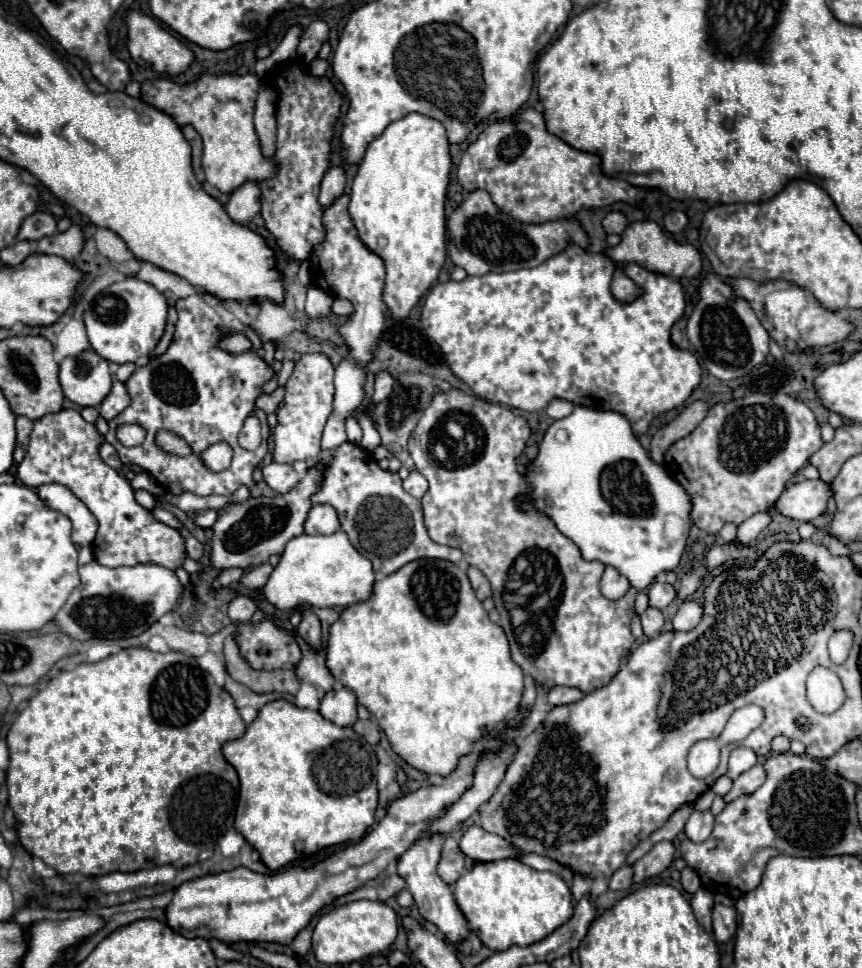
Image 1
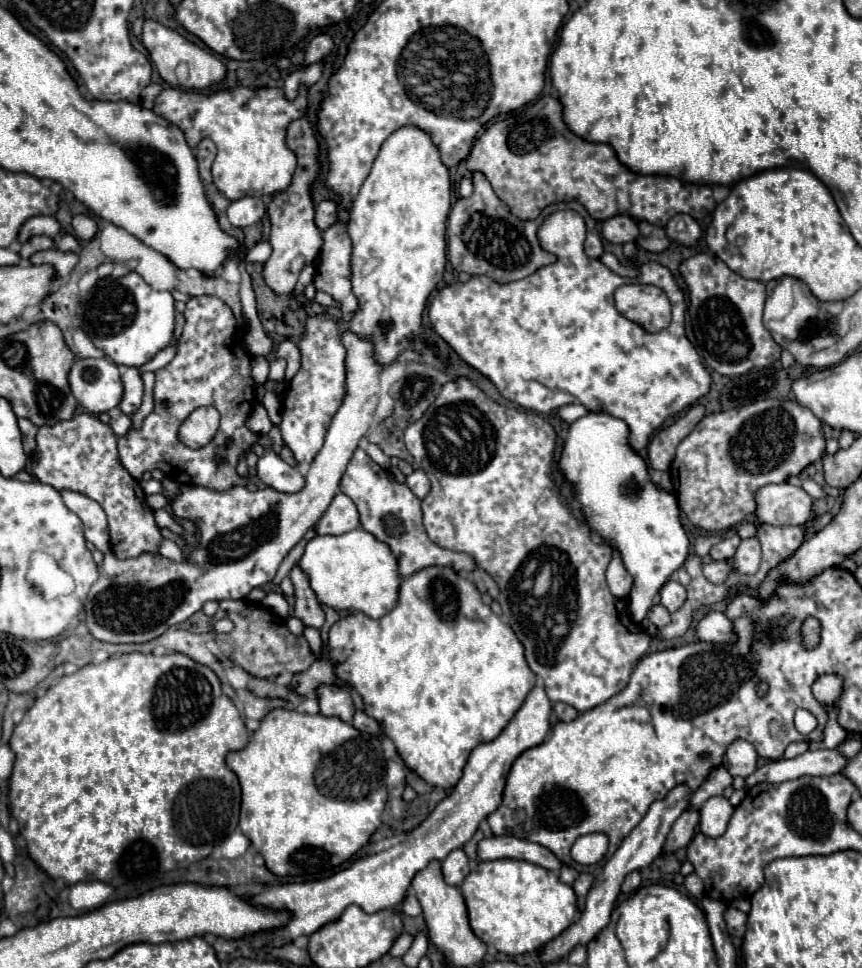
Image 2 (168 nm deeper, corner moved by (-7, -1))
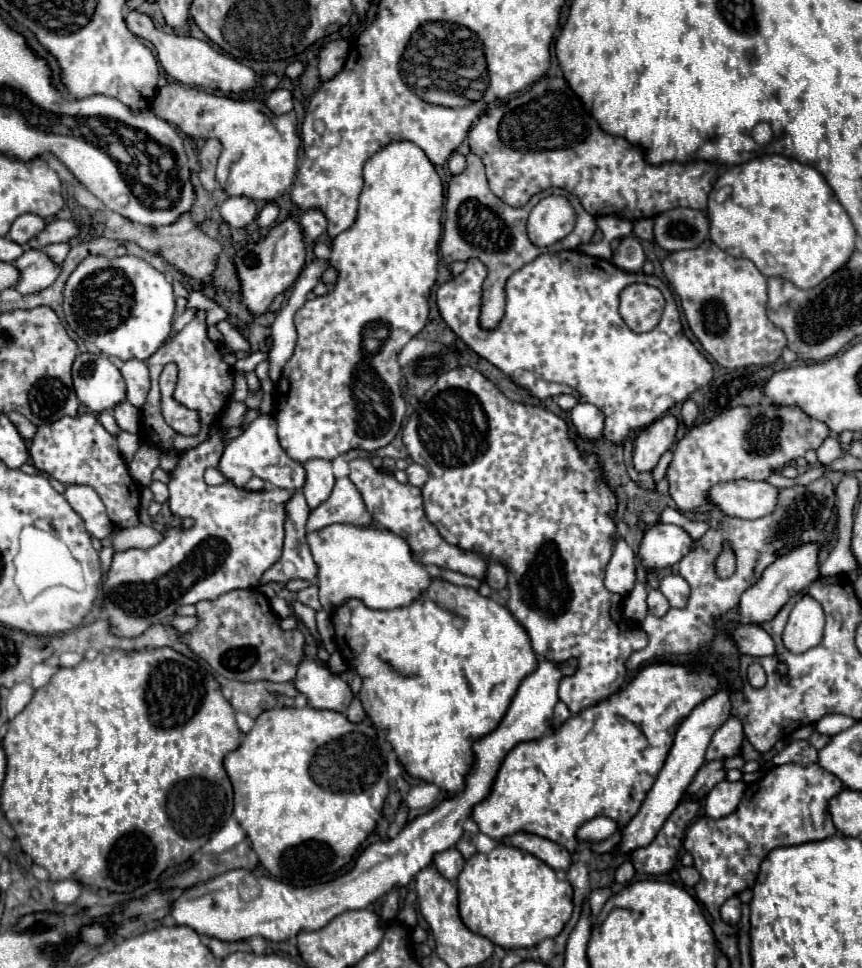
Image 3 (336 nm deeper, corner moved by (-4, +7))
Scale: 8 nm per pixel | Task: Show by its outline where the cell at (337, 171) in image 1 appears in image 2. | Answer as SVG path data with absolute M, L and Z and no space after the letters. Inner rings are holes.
M321 201L315 209L315 225L317 229L325 231L337 221L337 205L335 201Z

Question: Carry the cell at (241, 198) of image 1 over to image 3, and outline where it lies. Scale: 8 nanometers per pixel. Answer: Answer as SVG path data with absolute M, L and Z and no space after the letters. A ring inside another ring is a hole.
M228 197L222 205L220 205L220 215L222 219L232 227L246 227L248 223L252 223L258 215L258 207L252 199L248 197Z

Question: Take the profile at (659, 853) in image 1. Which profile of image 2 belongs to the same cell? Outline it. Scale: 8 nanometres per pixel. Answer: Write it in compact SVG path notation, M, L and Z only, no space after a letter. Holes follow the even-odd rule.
M687 807L687 809L679 815L679 819L673 823L671 833L667 835L667 841L665 841L663 851L669 853L669 851L677 851L679 847L685 847L685 845L691 841L697 823L699 823L699 811Z

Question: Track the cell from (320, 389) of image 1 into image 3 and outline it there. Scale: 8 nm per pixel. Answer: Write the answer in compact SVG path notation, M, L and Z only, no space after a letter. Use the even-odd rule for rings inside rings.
M392 141L390 145L382 147L378 153L374 153L374 157L370 157L364 165L364 189L360 193L360 205L358 205L358 215L356 221L350 229L342 231L338 237L334 237L328 243L316 243L314 245L314 257L328 261L336 271L338 271L338 281L334 285L334 289L322 297L316 297L312 301L306 301L302 309L298 309L294 325L298 331L298 341L296 341L296 349L292 359L286 363L282 377L274 389L274 417L278 421L278 441L282 445L282 449L286 451L288 457L292 457L294 461L308 461L308 459L334 459L340 453L346 453L350 449L364 449L364 451L376 451L380 447L386 447L396 433L402 427L402 419L406 413L406 405L404 399L400 395L400 365L398 365L398 353L400 349L412 339L416 337L422 327L428 321L428 297L430 297L430 289L436 283L436 275L438 275L438 241L440 241L440 233L442 233L442 205L444 205L444 187L442 187L442 179L436 173L434 165L430 163L430 159L426 157L426 153L422 153L422 149L418 149L418 145L414 145L412 141Z

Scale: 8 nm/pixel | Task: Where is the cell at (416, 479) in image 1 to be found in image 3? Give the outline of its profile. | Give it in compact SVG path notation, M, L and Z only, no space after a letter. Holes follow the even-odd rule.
M410 463L408 469L406 469L406 475L408 475L408 481L412 485L416 485L416 487L422 487L426 483L426 479L428 479L428 471L418 463Z

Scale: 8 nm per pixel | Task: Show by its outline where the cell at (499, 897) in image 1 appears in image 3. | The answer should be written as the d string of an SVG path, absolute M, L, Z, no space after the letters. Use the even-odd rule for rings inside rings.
M500 843L490 853L474 853L466 861L456 883L460 899L460 917L464 925L482 937L488 937L494 945L506 949L530 949L548 937L556 937L572 915L572 885L568 881L560 881L556 877L556 871L550 869L544 861L538 861L538 857L512 845Z

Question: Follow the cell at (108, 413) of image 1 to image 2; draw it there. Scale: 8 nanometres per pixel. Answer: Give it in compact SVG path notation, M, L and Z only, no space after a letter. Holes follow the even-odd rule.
M129 367L123 375L123 399L119 403L119 409L127 415L135 413L141 407L141 399L143 399L143 381L141 375L135 367Z

